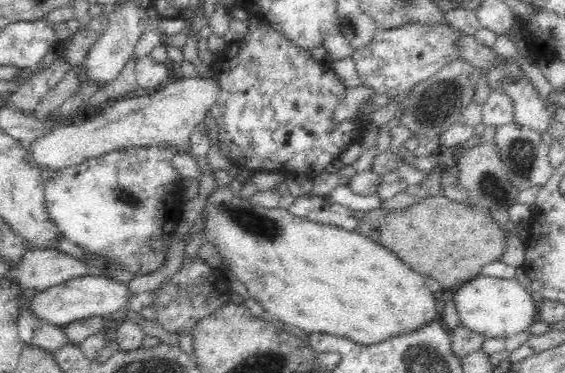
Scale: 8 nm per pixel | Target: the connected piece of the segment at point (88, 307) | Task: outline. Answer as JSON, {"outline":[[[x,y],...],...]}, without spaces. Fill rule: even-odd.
{"outline":[[[84,274],[80,277],[70,278],[47,290],[37,291],[29,298],[28,310],[49,324],[63,327],[84,318],[109,317],[112,312],[129,306],[130,295],[125,282],[115,281],[103,274]]]}

